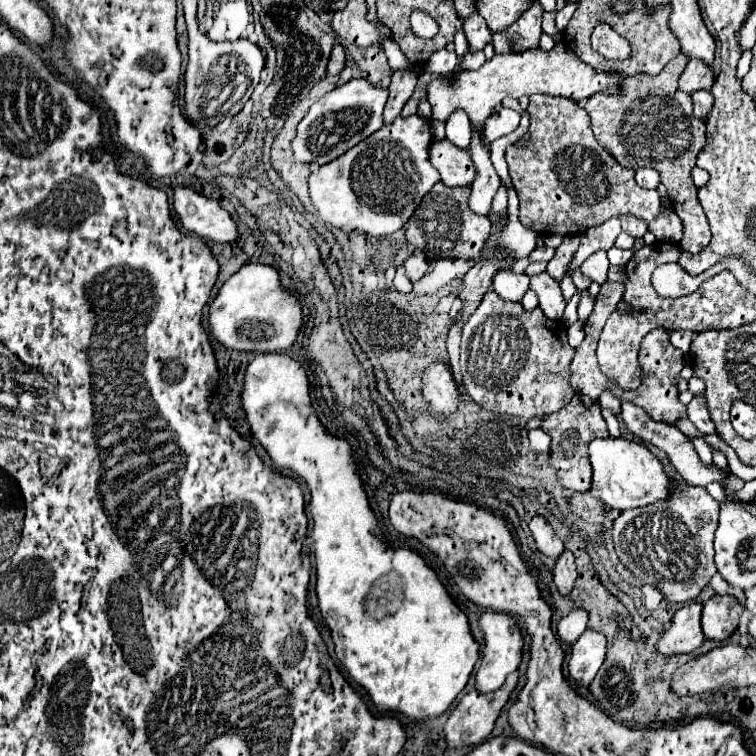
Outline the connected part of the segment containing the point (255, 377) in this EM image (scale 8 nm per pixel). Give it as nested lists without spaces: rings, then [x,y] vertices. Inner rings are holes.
[[[260,353],[252,359],[252,363],[248,365],[246,369],[246,379],[244,379],[244,391],[242,391],[242,405],[244,405],[244,411],[246,411],[246,419],[250,423],[250,429],[252,429],[252,435],[262,443],[262,447],[268,451],[268,455],[272,457],[274,465],[276,467],[282,467],[282,469],[290,469],[294,471],[298,477],[302,477],[310,489],[310,511],[312,511],[312,519],[314,519],[314,551],[316,551],[316,593],[318,593],[318,605],[320,605],[320,611],[322,611],[322,617],[326,621],[326,625],[330,627],[332,631],[332,639],[334,639],[334,645],[336,645],[336,655],[340,659],[342,665],[346,665],[350,677],[360,683],[368,695],[372,697],[374,705],[378,711],[394,711],[394,713],[404,713],[412,719],[424,719],[424,717],[436,717],[436,715],[442,715],[450,705],[452,701],[456,699],[456,695],[464,689],[464,685],[468,683],[468,677],[478,661],[478,643],[474,641],[472,637],[472,631],[470,631],[470,623],[468,623],[468,617],[466,613],[462,613],[462,609],[452,601],[452,597],[448,595],[446,587],[440,583],[440,579],[436,577],[434,569],[430,569],[430,565],[418,555],[414,553],[412,549],[408,547],[402,547],[402,549],[392,549],[386,545],[386,541],[382,537],[378,537],[378,519],[368,503],[368,495],[366,495],[366,489],[364,489],[364,483],[358,475],[358,465],[356,465],[356,459],[354,459],[354,453],[352,453],[352,447],[346,439],[342,437],[336,437],[336,435],[330,435],[318,421],[316,417],[316,411],[312,407],[312,399],[310,399],[310,383],[308,383],[308,375],[306,371],[302,369],[302,365],[292,359],[290,355],[286,353]]]

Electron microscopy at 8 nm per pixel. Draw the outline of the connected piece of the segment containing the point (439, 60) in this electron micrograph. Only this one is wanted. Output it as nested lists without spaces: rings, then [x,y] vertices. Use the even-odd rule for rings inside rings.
[[[442,49],[442,51],[434,51],[432,55],[430,55],[430,59],[428,59],[428,63],[426,63],[426,71],[428,73],[434,73],[434,75],[440,75],[440,73],[444,73],[444,75],[448,75],[454,67],[456,67],[456,61],[458,57],[454,55],[454,53],[450,53],[450,51],[446,51],[446,49]]]

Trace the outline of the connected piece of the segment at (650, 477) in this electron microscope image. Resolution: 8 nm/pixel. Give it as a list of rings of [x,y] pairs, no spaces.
[[[624,437],[594,439],[590,443],[590,463],[594,469],[590,493],[604,501],[606,507],[616,507],[620,511],[646,507],[660,499],[668,499],[672,493],[672,481],[664,471],[664,465],[650,453],[644,443]]]

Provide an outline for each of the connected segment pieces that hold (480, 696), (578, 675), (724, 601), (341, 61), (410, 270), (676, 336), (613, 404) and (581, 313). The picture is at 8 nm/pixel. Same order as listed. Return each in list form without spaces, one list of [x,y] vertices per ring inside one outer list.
[[[514,671],[498,691],[492,691],[492,693],[470,691],[470,693],[466,693],[466,695],[460,699],[460,703],[456,705],[456,709],[450,713],[450,717],[448,717],[446,725],[444,725],[444,733],[446,733],[446,741],[448,741],[448,745],[460,749],[460,747],[478,745],[478,743],[486,741],[488,735],[490,735],[492,729],[494,729],[496,719],[500,717],[502,707],[508,703],[510,693],[514,691],[516,683],[518,683],[518,671]]]
[[[586,629],[584,635],[572,645],[570,655],[570,677],[572,681],[588,687],[598,673],[598,667],[604,663],[606,657],[606,639],[604,633]]]
[[[714,595],[702,609],[702,631],[706,639],[726,641],[738,627],[744,607],[734,595]]]
[[[338,45],[336,49],[332,49],[332,55],[330,55],[330,63],[328,63],[328,73],[330,75],[338,75],[346,65],[346,51],[342,45]]]
[[[412,255],[406,263],[404,263],[404,269],[406,269],[406,275],[412,283],[416,283],[418,279],[422,279],[428,271],[428,261],[424,255]]]
[[[672,331],[670,333],[670,343],[680,349],[680,351],[688,351],[690,349],[690,341],[692,341],[692,335],[690,331]]]
[[[606,389],[606,391],[602,391],[602,395],[600,395],[600,399],[598,399],[598,403],[602,405],[602,407],[608,407],[608,409],[612,409],[614,413],[620,413],[620,401]]]
[[[584,291],[584,293],[580,293],[580,295],[582,295],[582,299],[580,299],[580,303],[578,303],[578,321],[580,321],[580,323],[584,323],[584,321],[588,319],[588,315],[592,313],[594,297],[590,297],[586,291]]]

